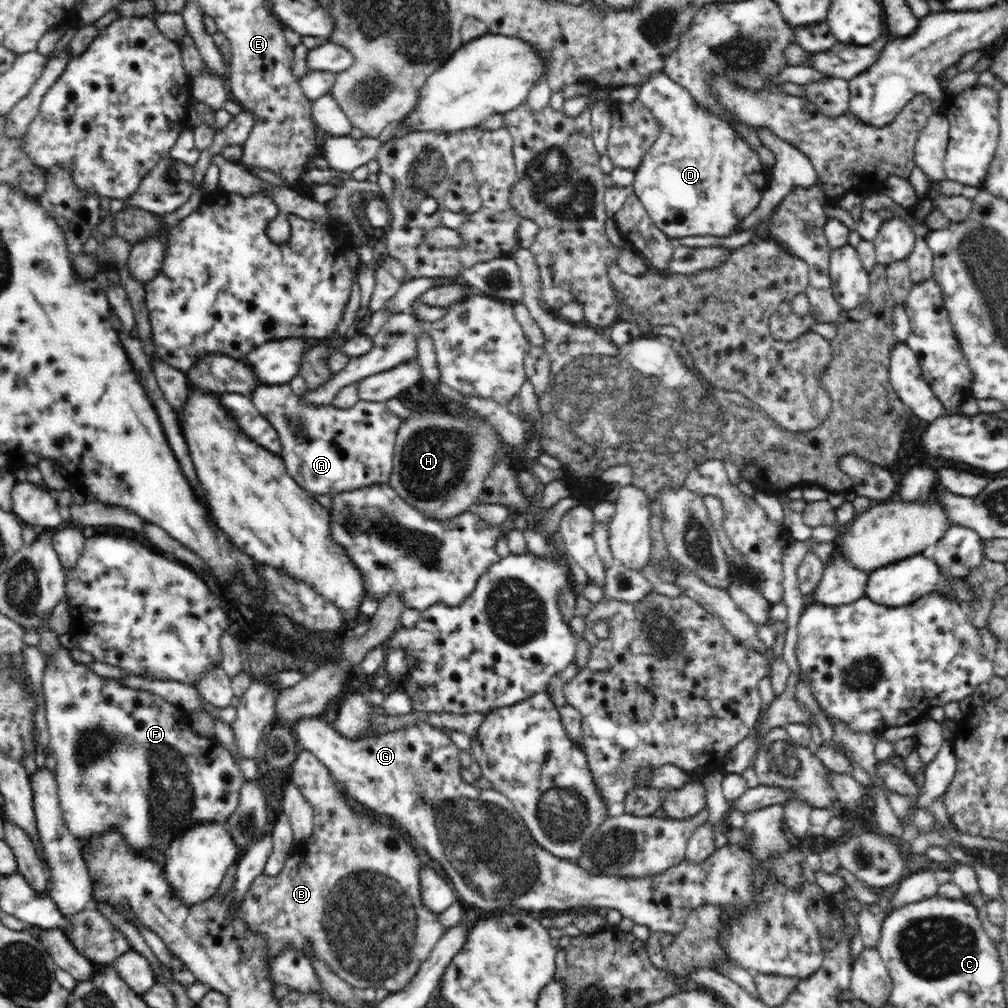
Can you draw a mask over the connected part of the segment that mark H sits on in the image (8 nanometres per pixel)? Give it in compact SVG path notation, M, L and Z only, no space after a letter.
M420 411L403 419L398 427L394 468L389 486L410 506L422 511L431 520L450 520L462 514L479 501L489 473L497 466L496 452L504 446L504 436L494 427L492 419L480 412L463 412L455 415L449 411Z

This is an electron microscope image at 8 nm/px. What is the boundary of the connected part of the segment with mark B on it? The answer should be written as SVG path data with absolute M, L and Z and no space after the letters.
M306 749L299 750L297 757L291 764L291 768L291 780L298 785L298 788L302 791L302 795L306 797L306 801L310 803L314 811L314 830L307 839L301 842L299 850L288 856L282 871L278 875L268 876L262 873L254 878L246 894L243 896L242 902L240 902L242 918L250 925L252 931L260 933L260 935L267 940L267 944L269 944L267 956L271 958L271 961L277 959L278 956L282 954L282 950L286 950L286 948L291 948L292 950L292 948L294 948L305 957L306 954L313 954L315 958L319 958L319 960L326 962L328 967L332 968L339 978L342 978L342 980L350 984L356 990L362 991L367 988L385 988L390 991L390 993L403 990L412 982L420 966L430 957L432 950L436 947L436 944L445 933L444 927L442 927L442 923L440 923L440 919L438 919L439 914L430 911L430 909L424 905L424 902L422 902L419 881L422 861L418 857L418 854L416 854L416 850L412 845L408 845L406 838L400 835L396 826L383 822L380 818L376 817L376 815L358 809L352 802L349 802L340 784L334 781L330 769L322 764L312 752Z

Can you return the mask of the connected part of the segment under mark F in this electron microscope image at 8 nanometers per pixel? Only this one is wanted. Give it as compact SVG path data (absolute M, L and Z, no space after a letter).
M60 645L60 648L46 658L45 672L42 680L42 689L45 699L46 720L50 739L51 751L55 752L57 758L57 769L55 777L58 783L58 796L60 807L62 807L62 817L66 821L66 827L79 842L85 843L90 839L95 839L103 835L104 831L118 829L130 849L138 851L140 856L146 851L164 851L169 847L169 842L175 834L186 830L187 826L194 823L205 823L206 821L226 824L229 816L235 811L239 803L240 789L245 781L240 767L236 764L230 751L217 740L216 736L204 737L192 730L190 713L186 712L176 704L172 704L157 694L138 688L128 688L123 684L118 684L116 679L104 678L88 669L85 664L78 663L70 656L68 648Z

